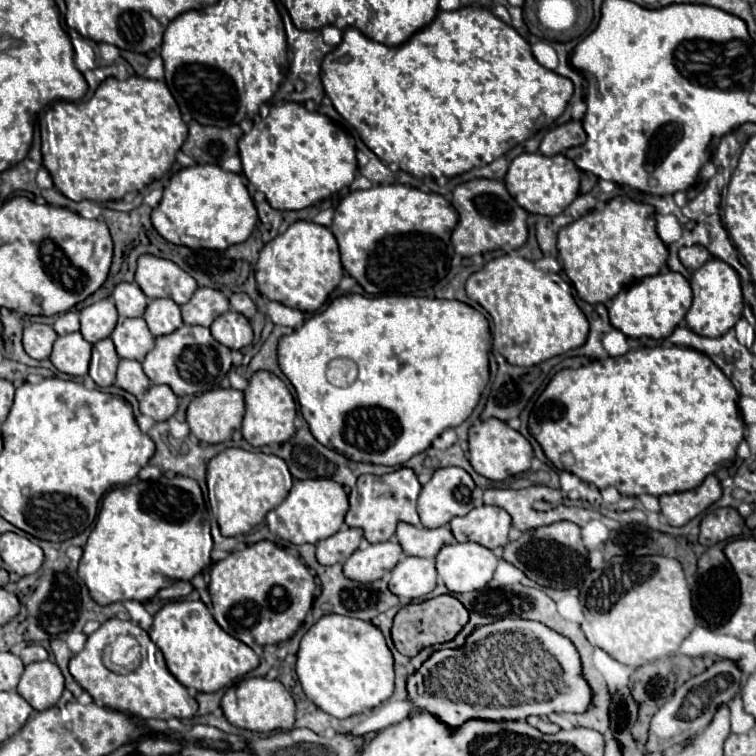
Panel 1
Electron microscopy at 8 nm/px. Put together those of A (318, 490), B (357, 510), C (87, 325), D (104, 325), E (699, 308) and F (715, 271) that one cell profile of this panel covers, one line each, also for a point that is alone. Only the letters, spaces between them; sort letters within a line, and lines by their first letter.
A
B
C D
E F

